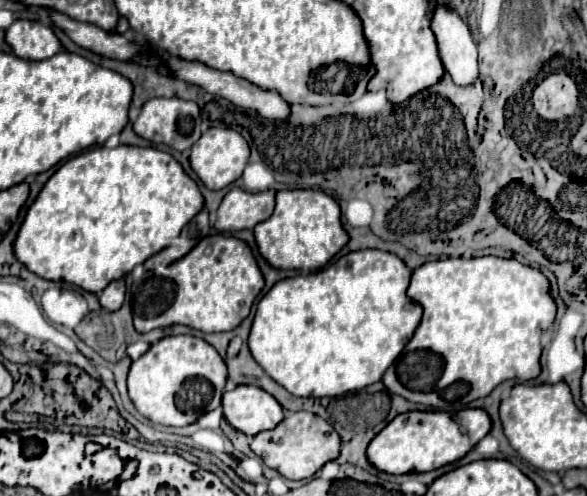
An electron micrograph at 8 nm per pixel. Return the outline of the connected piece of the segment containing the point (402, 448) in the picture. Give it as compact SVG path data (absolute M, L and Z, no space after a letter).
M463 409L459 413L447 411L409 411L397 415L367 447L369 461L385 473L413 473L433 471L463 457L479 439L491 429L489 415L483 409Z

